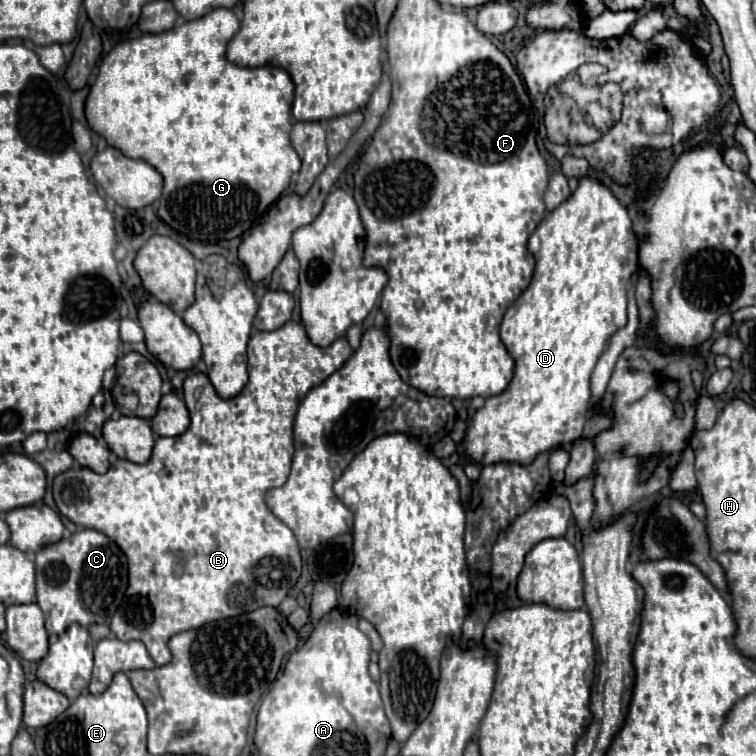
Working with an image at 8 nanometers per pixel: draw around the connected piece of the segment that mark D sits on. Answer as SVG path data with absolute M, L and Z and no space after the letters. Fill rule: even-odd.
M583 176L579 180L579 186L575 192L571 192L569 200L561 202L555 210L551 210L541 222L539 226L535 228L535 232L529 236L529 250L531 254L535 256L535 274L533 274L533 280L529 284L529 288L509 306L509 310L505 312L503 316L503 322L501 322L501 340L503 344L507 346L509 354L513 356L515 360L515 376L511 380L511 384L507 386L505 392L497 394L497 396L491 396L487 398L485 406L481 410L477 410L475 414L469 419L465 437L463 439L464 452L470 458L473 458L475 462L479 464L493 464L493 462L501 462L501 460L515 460L519 464L529 464L535 460L537 454L545 452L545 450L551 450L551 448L557 448L559 444L563 442L573 442L581 436L583 432L583 426L585 426L585 410L587 410L587 402L589 402L589 386L591 386L591 374L593 374L593 368L599 360L599 356L603 354L605 350L605 344L609 340L609 336L619 330L621 326L625 326L627 322L627 305L628 288L631 287L631 276L635 272L635 266L637 266L637 242L635 242L635 236L633 236L633 228L631 228L631 218L627 214L627 208L617 200L617 196L597 178L593 176Z

